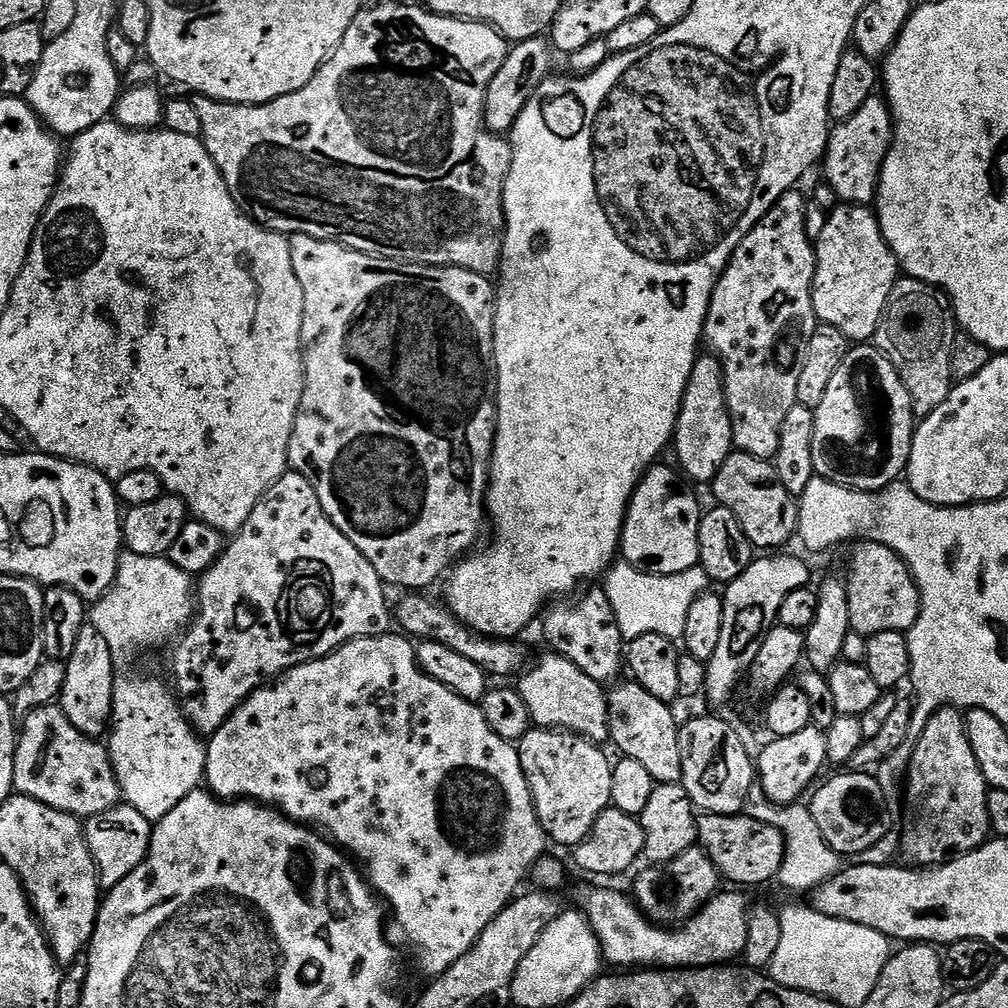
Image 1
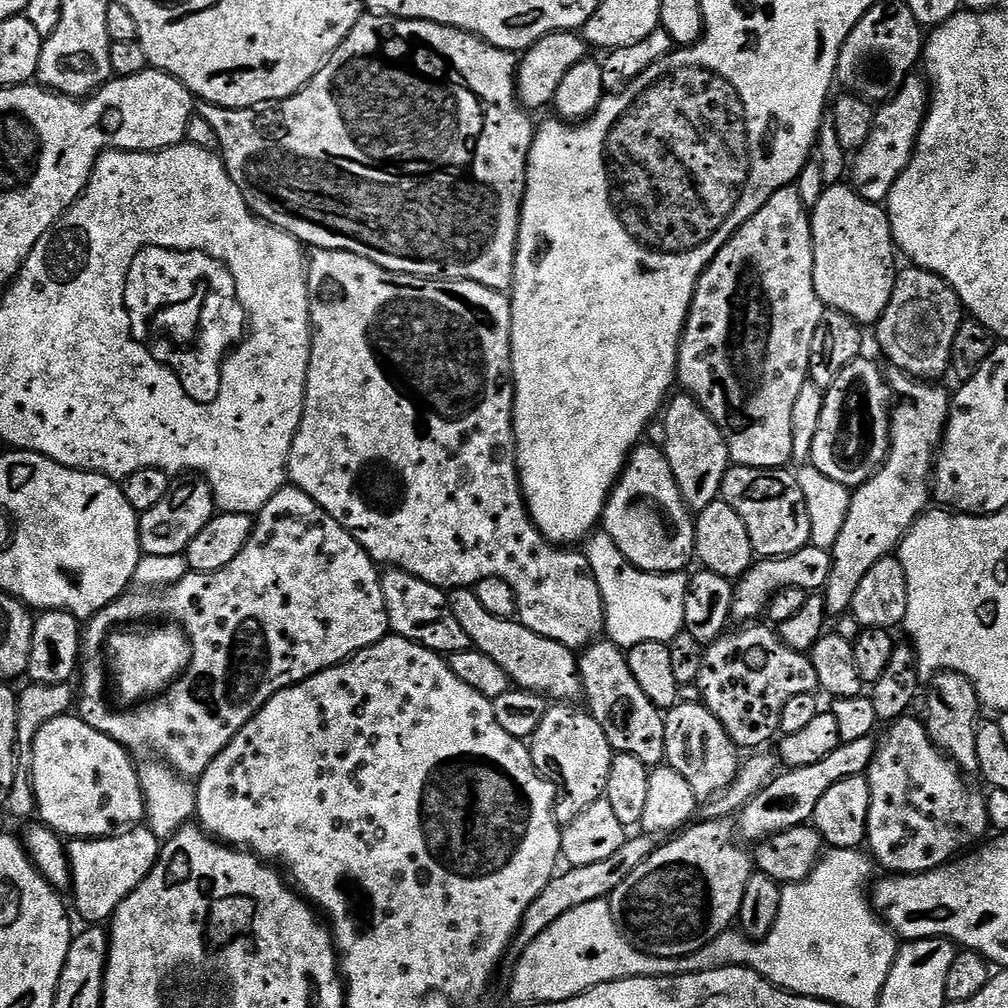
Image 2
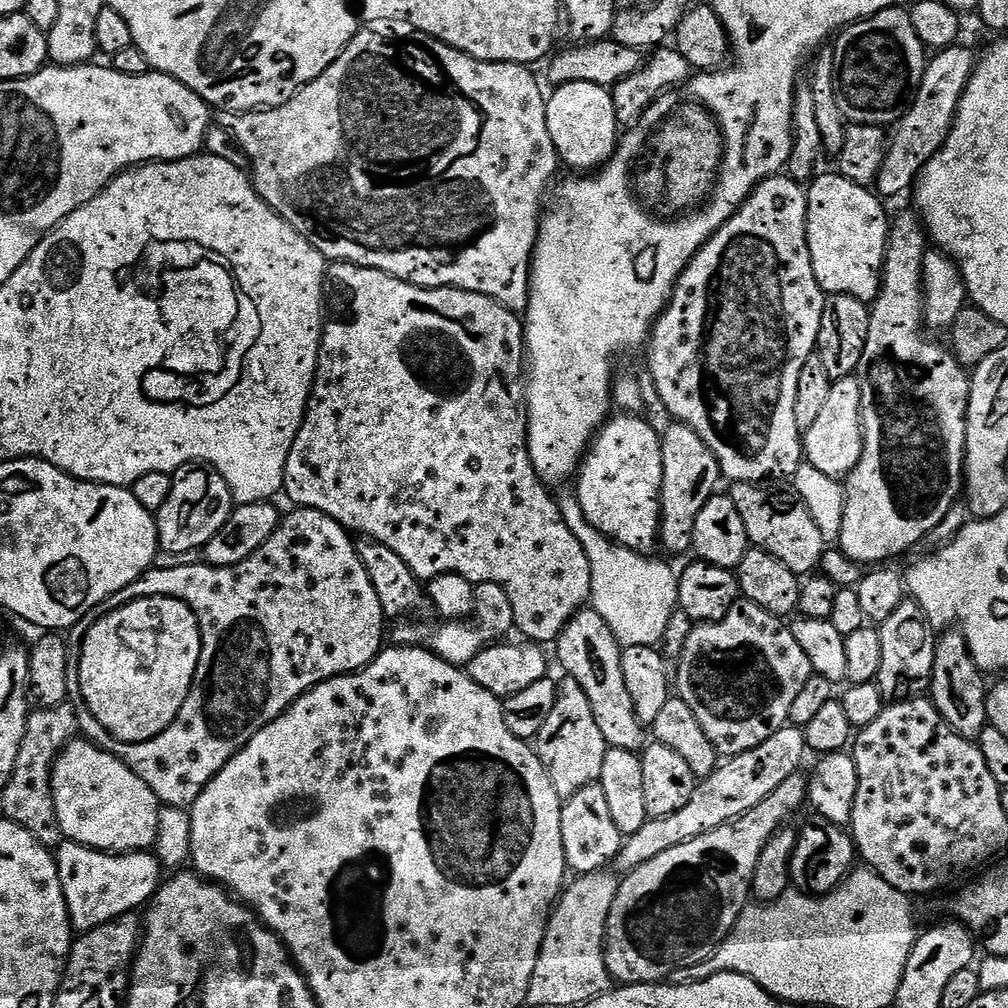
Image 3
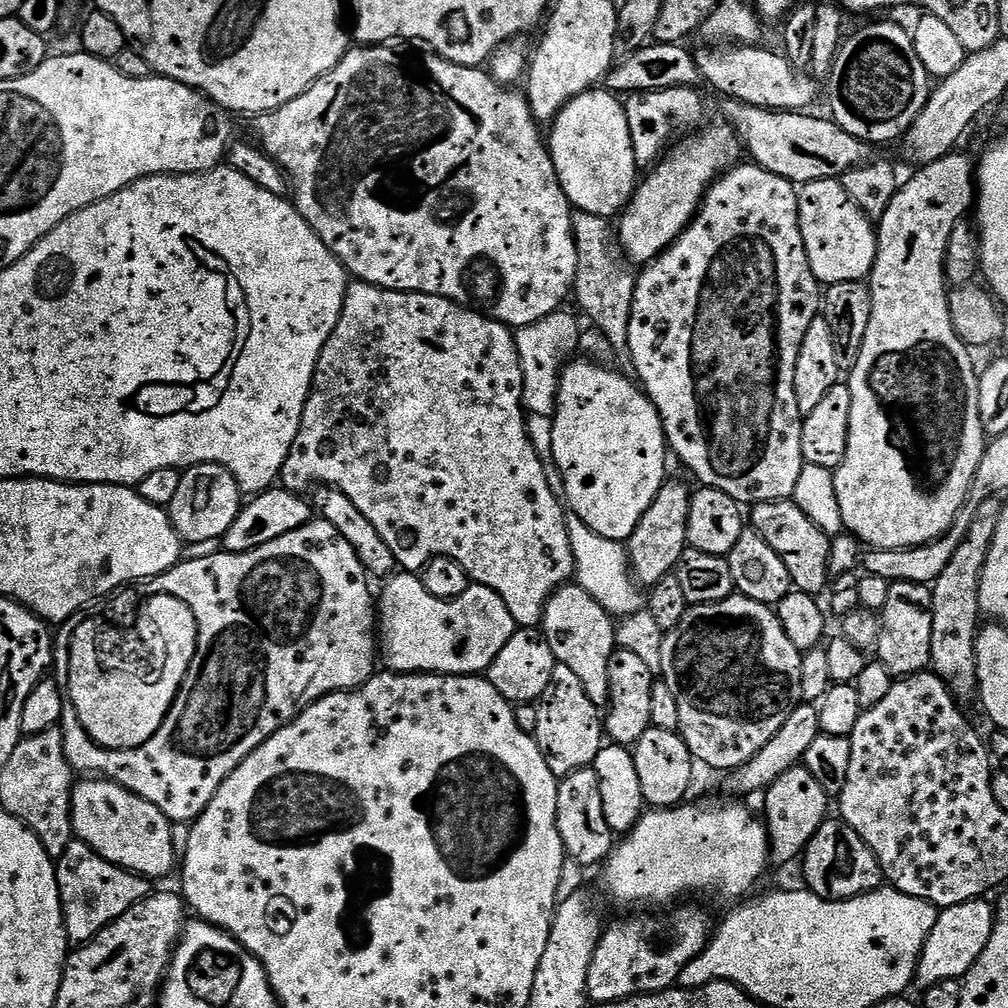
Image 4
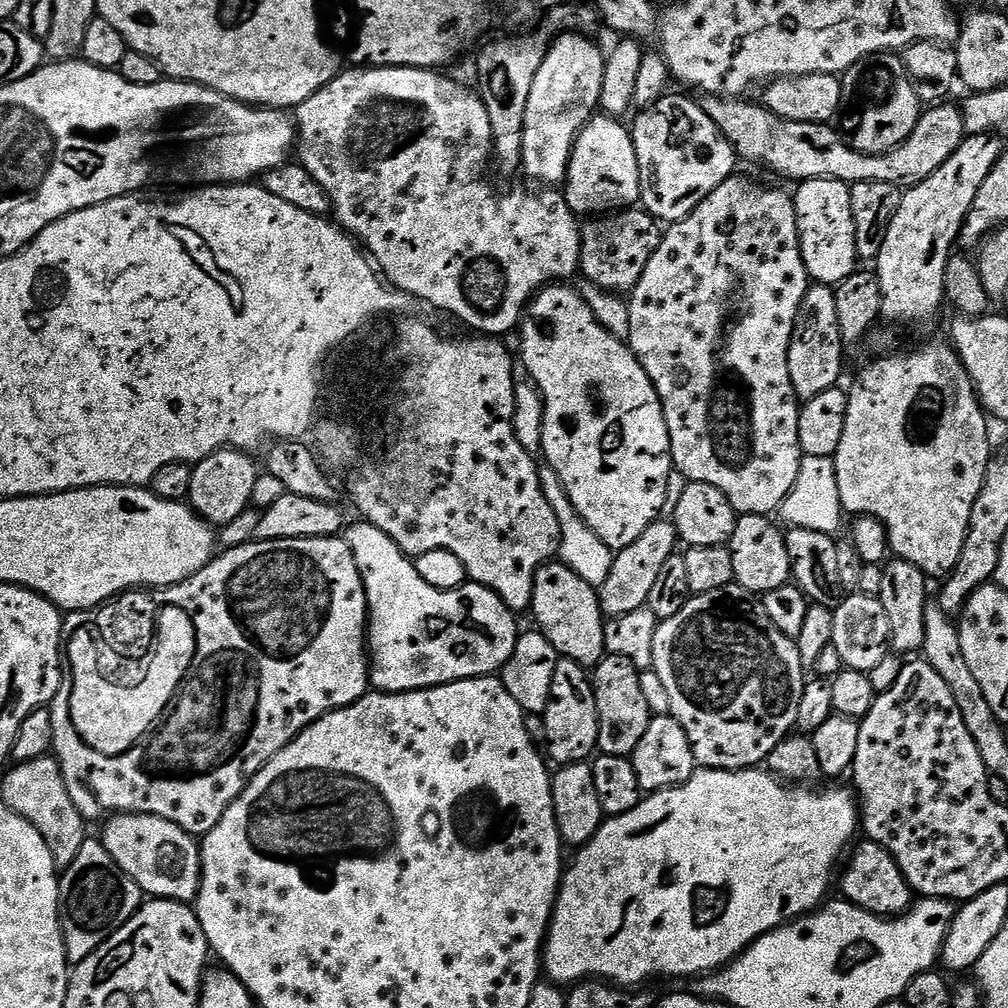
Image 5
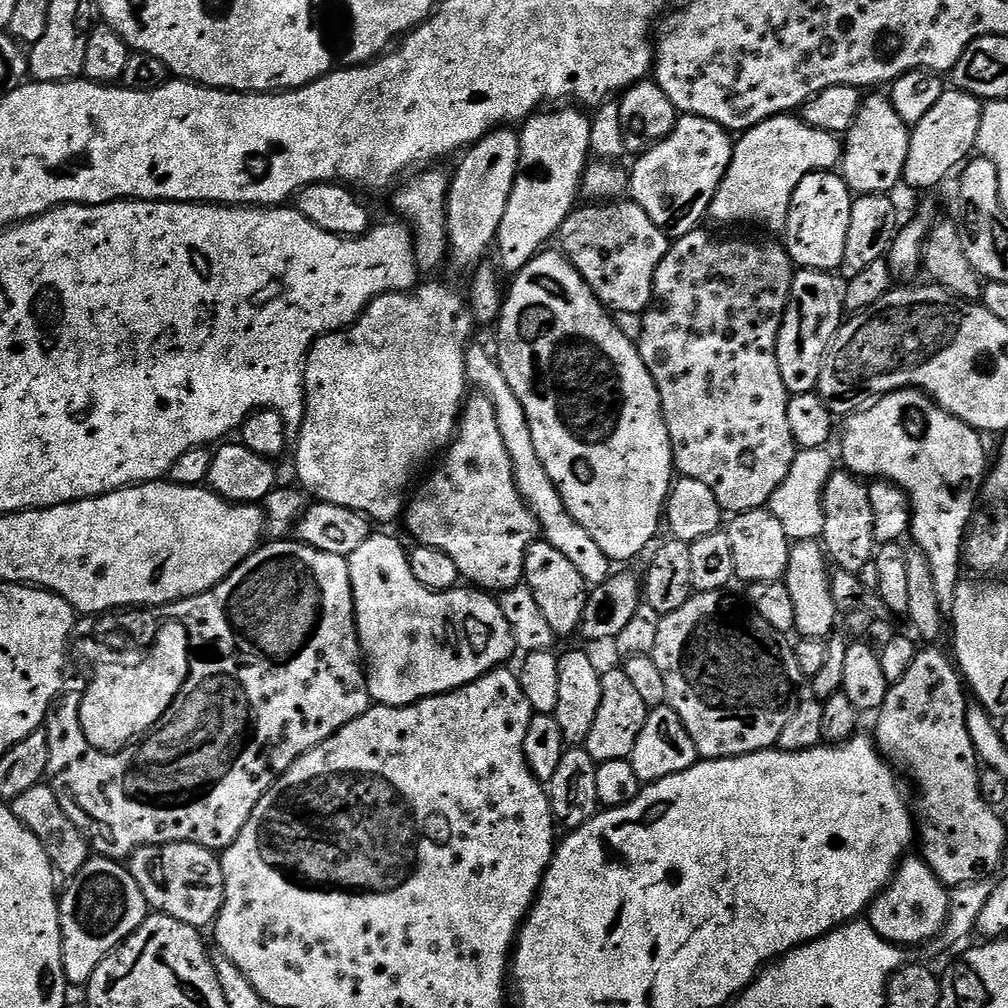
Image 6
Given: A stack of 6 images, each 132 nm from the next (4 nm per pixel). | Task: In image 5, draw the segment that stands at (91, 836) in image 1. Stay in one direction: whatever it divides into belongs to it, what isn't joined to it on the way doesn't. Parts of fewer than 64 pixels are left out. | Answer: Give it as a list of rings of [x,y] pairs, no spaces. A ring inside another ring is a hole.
[[[86,838],[82,842],[82,850],[70,862],[68,868],[63,869],[60,876],[60,928],[64,932],[64,949],[69,961],[78,965],[85,960],[102,942],[106,942],[122,925],[138,911],[142,903],[140,887],[122,871],[118,862],[106,850],[106,846],[99,839]]]

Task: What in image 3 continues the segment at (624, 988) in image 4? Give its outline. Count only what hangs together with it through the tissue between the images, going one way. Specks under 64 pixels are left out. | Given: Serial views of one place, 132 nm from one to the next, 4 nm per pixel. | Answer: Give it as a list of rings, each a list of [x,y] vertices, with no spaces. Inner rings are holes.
[[[803,771],[795,772],[793,776],[786,778],[786,782],[782,782],[782,786],[778,786],[778,790],[774,790],[774,794],[766,794],[766,798],[762,798],[762,802],[758,802],[758,806],[754,806],[754,810],[746,810],[746,814],[742,814],[737,820],[726,822],[722,826],[718,826],[718,830],[710,830],[698,838],[690,838],[690,842],[682,842],[678,846],[658,854],[658,858],[650,858],[650,862],[642,862],[642,866],[638,866],[638,870],[627,873],[620,880],[618,894],[614,894],[614,902],[608,908],[608,925],[604,931],[606,951],[604,953],[603,971],[607,975],[609,972],[616,979],[616,982],[621,985],[654,984],[671,977],[672,973],[678,968],[688,968],[692,964],[700,964],[703,960],[707,960],[713,951],[720,947],[720,943],[728,937],[728,933],[736,925],[745,908],[749,907],[752,879],[754,878],[754,870],[758,866],[758,854],[762,854],[762,846],[766,844],[777,829],[785,825],[787,820],[784,819],[791,812],[798,811],[802,806],[805,807],[807,790],[808,780],[805,773]]]

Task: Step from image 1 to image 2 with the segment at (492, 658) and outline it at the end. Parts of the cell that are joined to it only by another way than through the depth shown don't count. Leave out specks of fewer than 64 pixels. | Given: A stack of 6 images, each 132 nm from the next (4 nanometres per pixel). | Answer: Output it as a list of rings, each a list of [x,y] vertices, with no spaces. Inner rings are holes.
[[[389,567],[380,577],[384,613],[388,616],[388,627],[393,633],[415,644],[426,646],[432,652],[451,654],[470,647],[466,630],[448,608],[445,589],[436,588],[430,582],[411,576],[401,568]]]

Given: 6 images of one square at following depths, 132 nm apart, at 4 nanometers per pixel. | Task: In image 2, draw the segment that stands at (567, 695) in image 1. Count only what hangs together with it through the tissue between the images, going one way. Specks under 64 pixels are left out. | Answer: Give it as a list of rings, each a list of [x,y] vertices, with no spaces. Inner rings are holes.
[[[472,588],[451,589],[448,608],[454,618],[458,618],[462,630],[466,630],[469,645],[475,651],[486,654],[486,658],[494,658],[494,662],[506,670],[509,681],[517,689],[533,692],[549,702],[576,702],[581,699],[580,665],[573,649],[550,638],[542,638],[542,634],[534,634],[534,630],[526,630],[519,619],[490,614]]]

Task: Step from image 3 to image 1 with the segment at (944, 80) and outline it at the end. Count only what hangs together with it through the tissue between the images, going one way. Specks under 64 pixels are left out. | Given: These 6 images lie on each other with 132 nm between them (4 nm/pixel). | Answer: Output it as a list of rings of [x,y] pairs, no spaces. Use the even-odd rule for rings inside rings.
[[[874,94],[862,102],[858,114],[839,121],[828,133],[828,149],[824,151],[823,179],[834,190],[837,201],[846,204],[871,205],[880,185],[880,171],[892,145],[892,118],[885,97]]]

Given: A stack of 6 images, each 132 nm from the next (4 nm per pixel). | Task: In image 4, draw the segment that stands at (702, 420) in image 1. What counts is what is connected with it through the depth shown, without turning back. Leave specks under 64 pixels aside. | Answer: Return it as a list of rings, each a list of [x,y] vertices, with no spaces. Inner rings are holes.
[[[664,483],[658,490],[650,510],[642,514],[642,522],[628,541],[628,562],[637,583],[650,588],[664,576],[675,573],[676,563],[682,558],[688,542],[688,515],[692,505],[692,492],[684,484]]]

